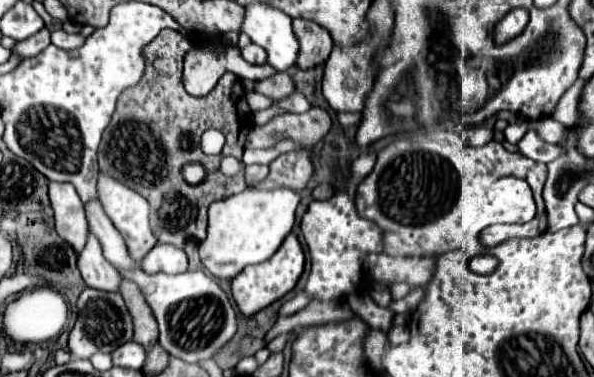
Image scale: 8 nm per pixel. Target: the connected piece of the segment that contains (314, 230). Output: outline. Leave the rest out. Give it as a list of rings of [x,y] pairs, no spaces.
[[[346,191],[336,193],[328,201],[312,201],[302,217],[300,229],[312,259],[312,271],[306,283],[306,291],[314,299],[338,299],[360,289],[362,257],[368,251],[384,251],[380,229],[372,221],[366,221],[356,213],[354,201]]]

